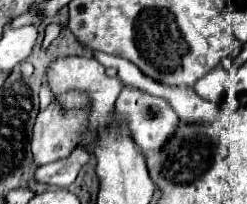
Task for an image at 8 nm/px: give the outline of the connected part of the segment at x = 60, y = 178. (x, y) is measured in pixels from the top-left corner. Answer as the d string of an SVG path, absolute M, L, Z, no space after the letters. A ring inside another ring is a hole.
M74 149L68 159L48 163L44 167L38 167L34 173L34 179L38 183L50 183L56 187L70 187L80 171L82 165L86 165L90 159L90 153L84 149Z

